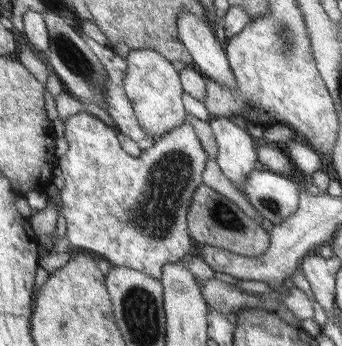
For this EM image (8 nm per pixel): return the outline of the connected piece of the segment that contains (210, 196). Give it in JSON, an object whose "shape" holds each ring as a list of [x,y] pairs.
{"shape":[[[200,184],[194,203],[189,208],[189,228],[199,246],[213,246],[249,258],[259,258],[270,246],[270,233],[243,213],[235,203],[205,184]]]}

